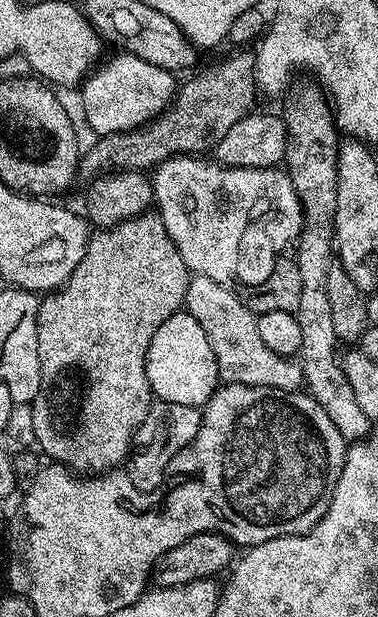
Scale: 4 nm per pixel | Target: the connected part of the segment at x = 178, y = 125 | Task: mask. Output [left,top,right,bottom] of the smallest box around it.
[79,52,259,184]

